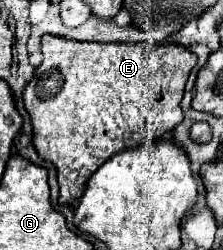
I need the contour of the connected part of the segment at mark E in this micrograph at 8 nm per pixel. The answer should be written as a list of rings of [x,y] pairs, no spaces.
[[[43,35],[43,63],[23,91],[37,153],[59,171],[59,203],[75,205],[89,177],[115,153],[153,143],[183,121],[181,99],[197,57],[169,43],[97,43]]]

